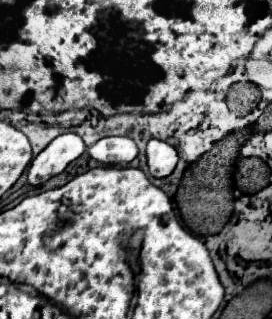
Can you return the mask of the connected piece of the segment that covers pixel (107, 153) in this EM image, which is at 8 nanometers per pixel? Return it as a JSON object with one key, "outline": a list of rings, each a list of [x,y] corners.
{"outline":[[[106,136],[88,148],[88,154],[106,166],[126,166],[136,154],[136,142],[128,136]]]}

